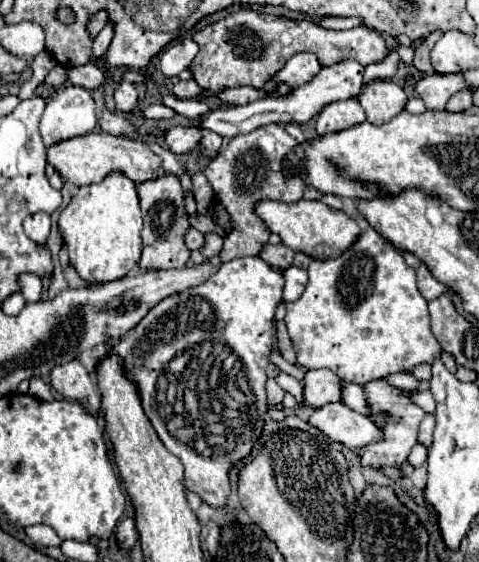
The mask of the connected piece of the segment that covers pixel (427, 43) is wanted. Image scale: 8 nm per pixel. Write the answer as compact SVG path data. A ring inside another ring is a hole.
M436 31L427 37L423 44L414 51L413 65L419 72L425 75L435 73L430 60L430 53L441 33Z

